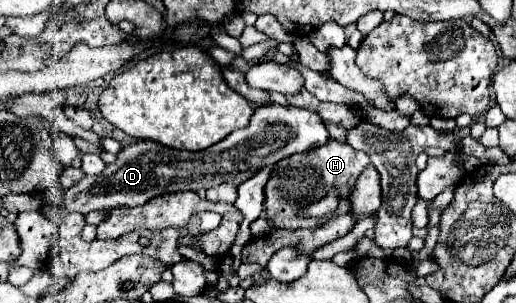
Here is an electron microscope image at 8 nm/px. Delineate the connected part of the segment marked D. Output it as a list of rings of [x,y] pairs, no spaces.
[[[278,103],[258,105],[246,129],[230,133],[226,139],[204,151],[168,149],[156,141],[138,141],[134,145],[126,145],[118,153],[118,159],[106,165],[100,175],[86,175],[74,187],[66,189],[64,209],[86,215],[96,209],[108,211],[116,207],[138,207],[164,193],[198,191],[220,183],[240,185],[260,169],[274,165],[284,157],[324,145],[328,137],[326,125],[308,109],[284,107]]]

